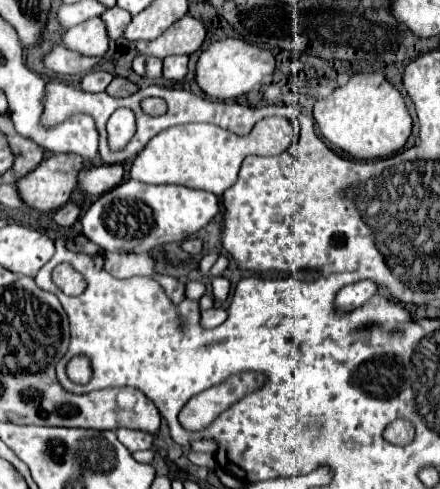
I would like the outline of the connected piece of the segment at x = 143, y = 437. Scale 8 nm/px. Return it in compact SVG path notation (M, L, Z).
M119 428L119 430L117 430L117 438L119 438L119 442L121 442L129 452L147 450L147 448L151 448L151 444L153 444L153 434L139 432L139 430Z

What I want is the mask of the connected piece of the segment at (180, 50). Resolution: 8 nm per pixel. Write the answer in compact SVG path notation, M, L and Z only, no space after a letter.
M183 16L175 26L167 28L159 38L137 42L139 54L149 54L155 58L167 58L171 54L193 54L201 48L205 40L205 26L193 16Z

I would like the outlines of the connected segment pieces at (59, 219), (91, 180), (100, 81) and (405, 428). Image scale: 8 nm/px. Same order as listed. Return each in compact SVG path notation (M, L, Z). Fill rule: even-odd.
M67 202L63 208L57 210L57 214L53 214L53 220L55 220L55 224L69 228L79 220L79 216L81 216L81 206Z
M99 164L93 168L87 168L87 172L83 170L79 176L79 184L77 188L81 188L85 195L99 197L108 190L113 190L117 184L123 182L123 166L121 164Z
M89 72L89 74L81 80L81 88L83 88L85 92L103 92L103 90L109 86L111 80L113 80L113 76L107 74L107 72Z
M395 420L387 426L387 430L383 432L383 436L387 438L387 442L391 444L411 444L415 440L415 426L407 420Z

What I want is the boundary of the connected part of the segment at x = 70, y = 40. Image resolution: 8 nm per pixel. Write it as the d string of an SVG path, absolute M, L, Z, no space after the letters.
M89 18L83 24L69 28L63 34L63 44L85 56L103 56L109 48L107 28L103 26L101 18Z

